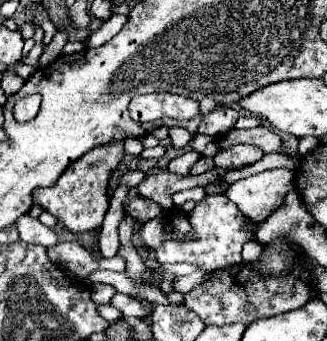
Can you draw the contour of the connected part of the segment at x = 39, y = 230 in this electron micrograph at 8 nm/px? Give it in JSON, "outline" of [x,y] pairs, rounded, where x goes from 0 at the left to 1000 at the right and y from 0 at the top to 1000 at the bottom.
{"outline":[[[73,633],[49,651],[49,669],[61,680],[61,704],[73,710],[98,710],[98,716],[128,716],[141,727],[177,716],[177,692],[165,674],[141,669],[116,639],[98,639],[98,633]]]}

